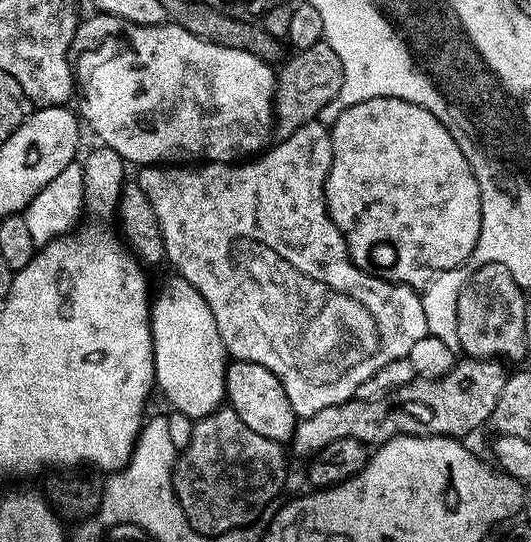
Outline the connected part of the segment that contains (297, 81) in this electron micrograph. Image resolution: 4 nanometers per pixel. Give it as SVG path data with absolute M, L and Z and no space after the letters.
M317 44L293 53L292 56L288 63L285 61L279 67L281 70L276 74L274 134L277 139L289 138L299 126L319 119L329 109L327 106L335 98L341 97L340 89L344 79L342 60L338 60L338 56L330 47Z

